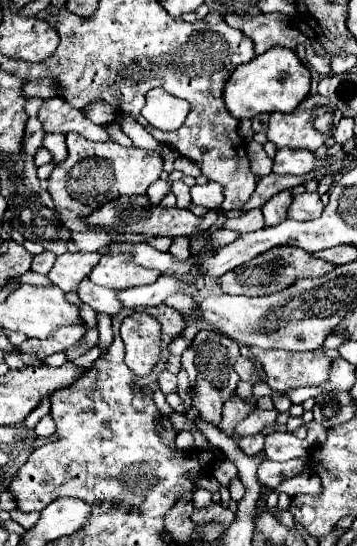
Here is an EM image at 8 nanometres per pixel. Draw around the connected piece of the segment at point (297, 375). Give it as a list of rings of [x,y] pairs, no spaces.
[[[251,347],[251,357],[255,357],[267,371],[267,385],[273,391],[285,393],[285,391],[293,391],[299,387],[315,387],[315,385],[325,383],[329,379],[329,369],[331,369],[333,361],[339,359],[339,351],[319,347],[319,349],[307,351],[307,353],[291,353],[291,351],[269,351],[269,349],[261,349],[261,347]]]

